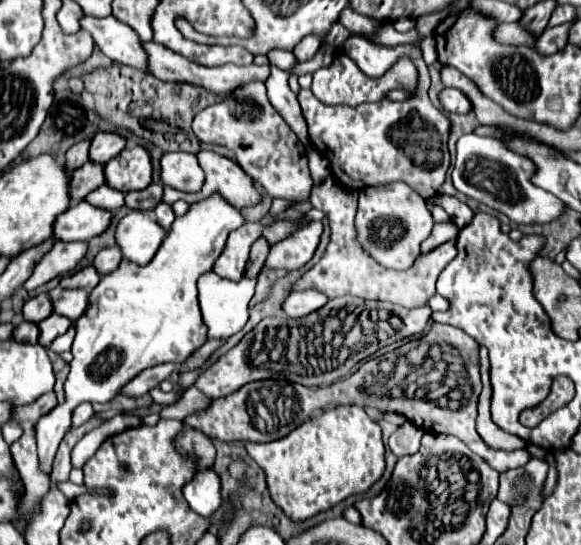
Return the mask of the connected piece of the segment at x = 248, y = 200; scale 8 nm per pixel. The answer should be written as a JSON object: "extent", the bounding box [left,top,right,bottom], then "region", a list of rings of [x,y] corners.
{"extent":[164,151,264,209],"region":[[[200,151],[196,157],[198,157],[200,167],[202,167],[204,173],[206,173],[204,187],[202,187],[198,193],[182,193],[182,191],[176,191],[176,189],[172,189],[172,187],[164,187],[164,203],[172,205],[174,201],[182,199],[182,201],[186,201],[188,205],[192,205],[192,203],[198,203],[200,199],[206,199],[208,195],[214,195],[214,193],[224,195],[224,199],[228,199],[228,203],[232,203],[232,207],[236,207],[236,209],[254,207],[254,205],[258,205],[258,203],[262,201],[262,197],[264,197],[262,191],[254,185],[252,177],[250,177],[246,171],[240,169],[240,165],[238,165],[234,159],[230,159],[230,157],[226,157],[226,155],[220,155],[220,153],[216,153],[216,151]]]}

